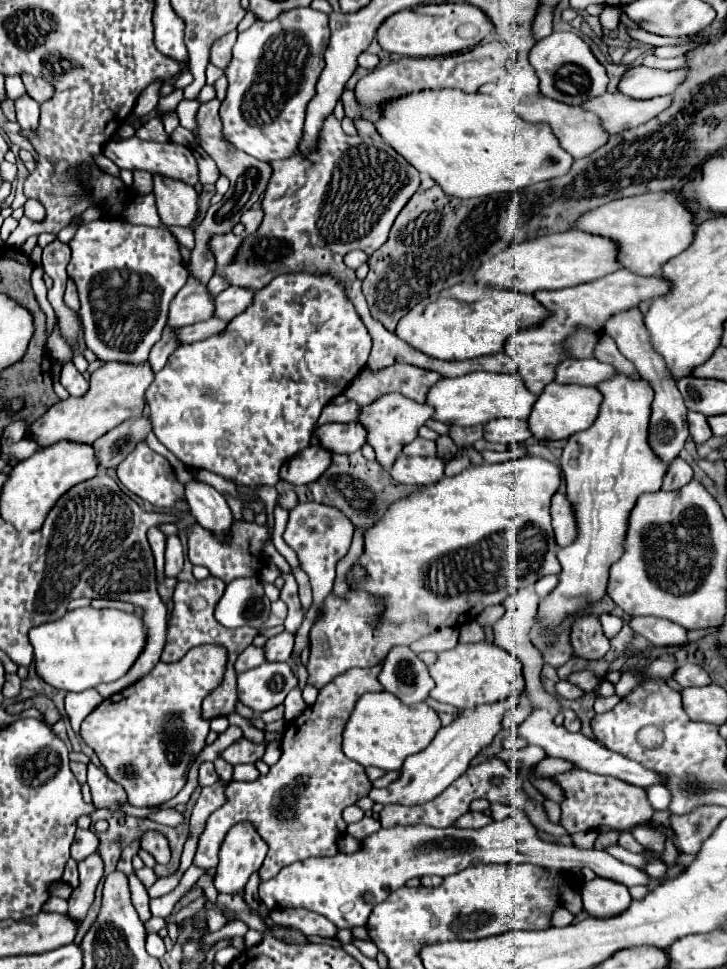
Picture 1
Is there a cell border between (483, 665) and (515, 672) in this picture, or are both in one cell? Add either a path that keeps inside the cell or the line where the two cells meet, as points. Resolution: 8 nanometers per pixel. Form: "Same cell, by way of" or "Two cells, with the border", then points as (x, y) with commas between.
Same cell, by way of (499, 670)

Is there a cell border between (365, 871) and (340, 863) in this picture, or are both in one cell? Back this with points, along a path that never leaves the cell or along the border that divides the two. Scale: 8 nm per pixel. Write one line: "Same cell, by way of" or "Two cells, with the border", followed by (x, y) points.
Same cell, by way of (352, 870)

